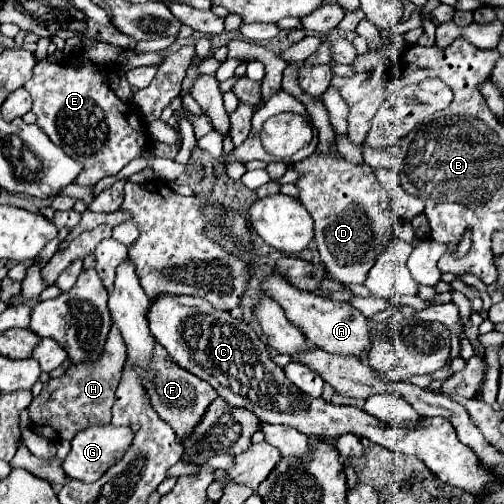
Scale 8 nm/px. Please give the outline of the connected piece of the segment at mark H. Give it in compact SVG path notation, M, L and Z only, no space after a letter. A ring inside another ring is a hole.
M115 324L111 326L105 350L99 360L91 364L77 364L69 366L67 372L61 378L51 378L45 386L41 396L37 396L31 406L31 420L33 420L33 430L37 434L43 434L47 440L55 442L59 438L63 440L73 440L73 436L89 426L103 426L111 422L111 406L115 400L115 390L121 378L121 370L125 364L127 352L125 344L121 338L119 328Z

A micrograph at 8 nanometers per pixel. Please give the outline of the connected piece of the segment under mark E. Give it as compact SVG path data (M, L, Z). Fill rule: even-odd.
M93 40L89 46L83 48L83 52L77 58L77 64L53 64L53 62L37 62L33 76L29 82L25 82L25 90L33 98L33 112L37 114L37 126L71 156L73 160L79 160L83 164L83 172L75 178L75 184L79 186L95 186L101 178L105 176L115 176L125 164L129 164L133 158L141 158L141 154L149 146L149 132L141 120L141 132L133 130L129 124L129 114L131 114L131 104L123 102L109 86L109 76L107 68L101 65L115 67L116 56L123 52L123 48Z

